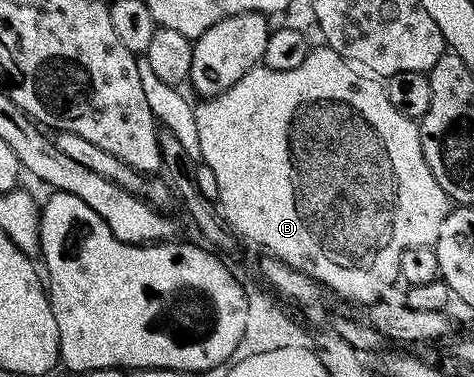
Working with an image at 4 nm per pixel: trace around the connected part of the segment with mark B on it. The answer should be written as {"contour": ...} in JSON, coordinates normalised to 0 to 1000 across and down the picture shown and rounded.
{"contour":[[[658,127],[643,167],[635,167],[635,178],[618,178],[618,188],[576,188],[561,178],[525,186],[500,223],[473,247],[422,265],[411,279],[411,313],[416,369],[424,369],[424,427],[449,448],[451,472],[458,475],[458,544],[466,557],[468,584],[515,642],[532,639],[534,647],[549,650],[580,690],[599,692],[610,708],[652,729],[684,769],[700,767],[711,785],[726,788],[732,798],[751,798],[759,814],[802,796],[814,780],[808,775],[831,745],[844,743],[842,700],[857,660],[882,650],[916,653],[930,613],[930,592],[939,592],[956,552],[951,525],[939,517],[939,507],[930,507],[930,485],[914,475],[914,454],[905,454],[905,432],[897,432],[897,411],[888,411],[882,329],[821,273],[806,212],[751,188],[700,130]]]}

